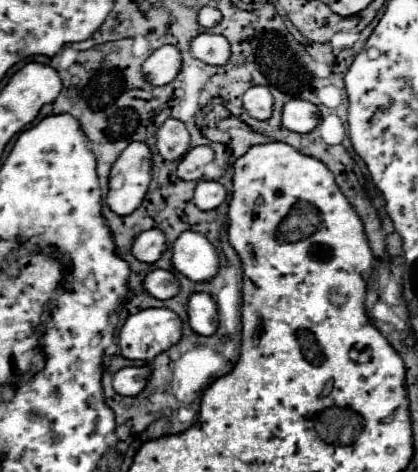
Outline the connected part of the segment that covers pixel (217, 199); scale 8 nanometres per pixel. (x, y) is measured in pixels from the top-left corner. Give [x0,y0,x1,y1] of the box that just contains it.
[194,181,228,211]

